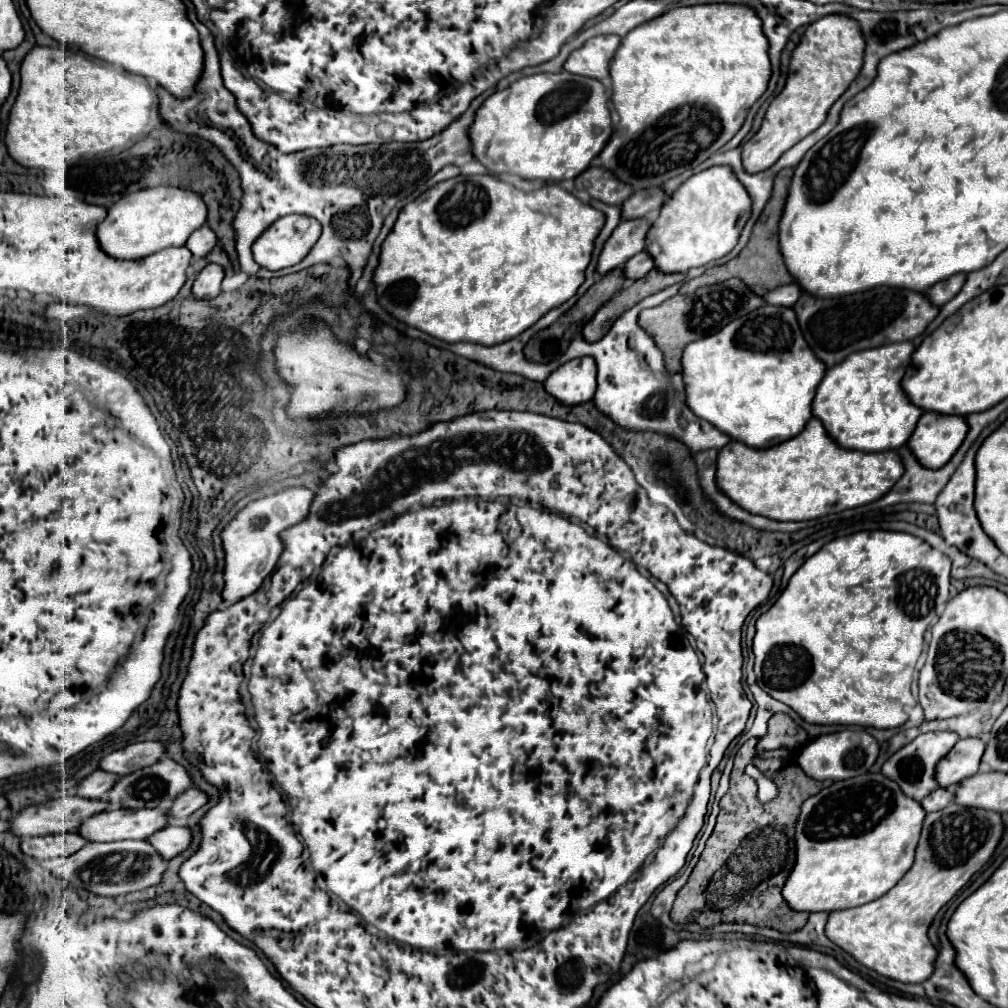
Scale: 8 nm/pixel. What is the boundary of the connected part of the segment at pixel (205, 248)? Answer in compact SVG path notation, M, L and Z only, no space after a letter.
M208 226L198 228L198 230L192 232L190 238L186 240L186 248L188 248L196 258L206 256L214 246L216 246L216 234L214 234Z

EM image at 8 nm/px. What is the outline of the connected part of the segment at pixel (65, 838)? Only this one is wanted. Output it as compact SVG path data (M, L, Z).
M76 832L48 834L48 836L22 838L20 850L26 856L32 856L36 860L44 860L44 858L54 858L54 856L70 856L72 852L80 850L84 844L86 844L86 840L80 838Z

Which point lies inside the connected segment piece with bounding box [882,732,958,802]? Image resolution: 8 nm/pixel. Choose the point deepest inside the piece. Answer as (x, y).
(912, 767)

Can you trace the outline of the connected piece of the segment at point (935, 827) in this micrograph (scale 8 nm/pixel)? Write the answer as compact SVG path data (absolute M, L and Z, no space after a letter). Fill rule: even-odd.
M948 804L944 810L926 814L916 858L906 876L878 900L832 912L828 916L826 936L858 964L886 978L904 984L928 980L936 960L936 948L928 940L928 926L936 912L990 860L1000 838L1002 818L998 812Z

